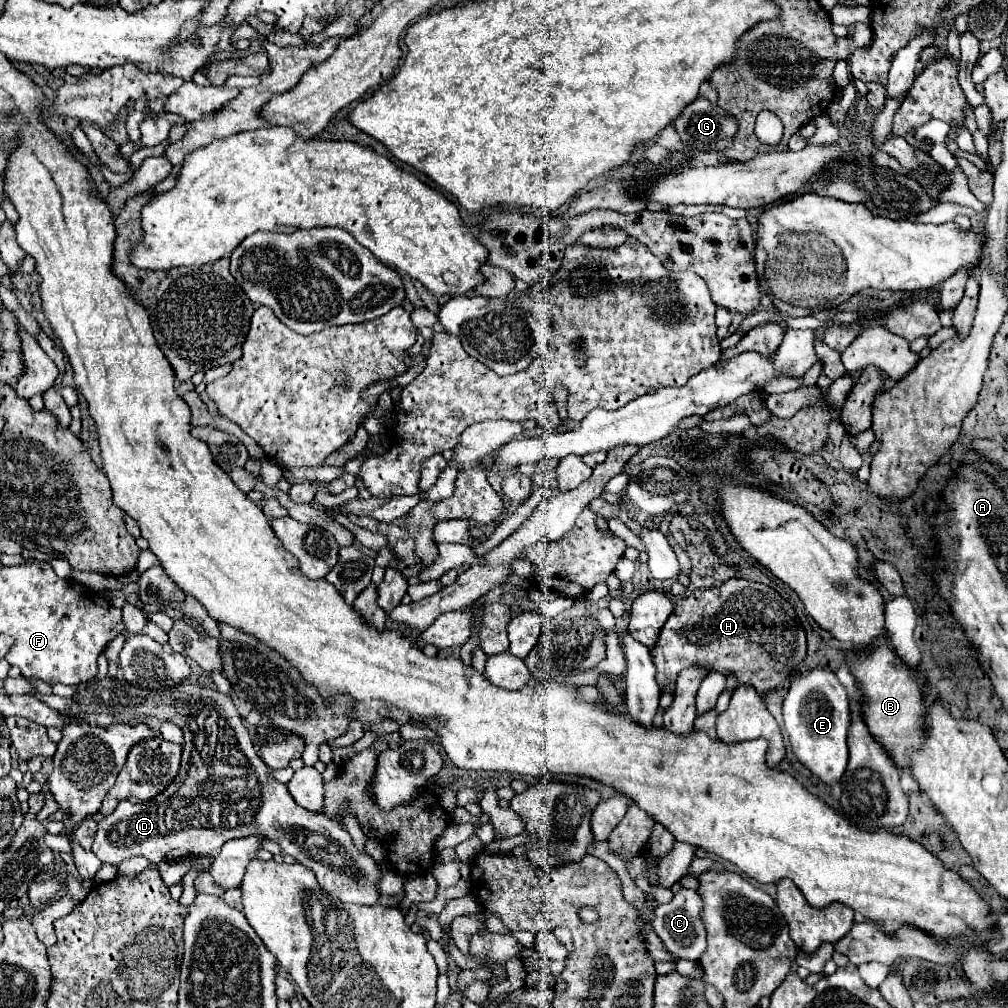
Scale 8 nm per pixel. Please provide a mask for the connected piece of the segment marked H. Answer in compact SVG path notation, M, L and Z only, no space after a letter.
M729 579L721 587L711 587L703 591L695 591L689 597L675 603L675 611L667 619L661 629L657 645L651 649L653 663L657 667L657 683L659 687L675 685L675 679L681 669L691 665L703 665L711 669L725 671L727 687L735 689L737 685L753 685L759 695L765 695L781 685L785 677L789 677L795 667L805 659L805 629L789 605L777 591L763 583L753 583L747 579Z

